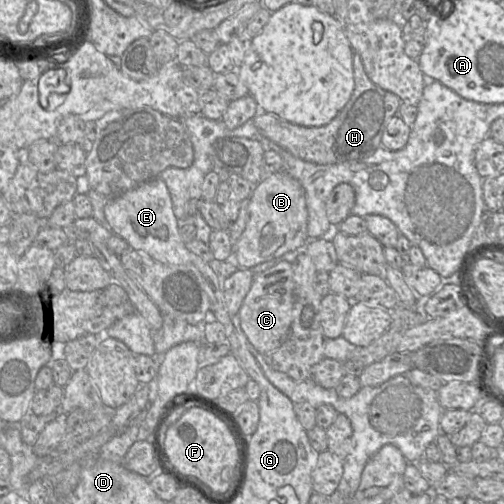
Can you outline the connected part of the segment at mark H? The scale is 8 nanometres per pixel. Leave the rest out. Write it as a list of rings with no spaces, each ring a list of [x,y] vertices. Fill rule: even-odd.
[[[357,53],[353,56],[354,90],[348,103],[326,125],[308,127],[290,123],[279,116],[260,112],[253,122],[263,136],[273,141],[292,155],[319,165],[359,161],[382,147],[381,141],[388,122],[402,105],[400,97],[386,91],[367,76]]]

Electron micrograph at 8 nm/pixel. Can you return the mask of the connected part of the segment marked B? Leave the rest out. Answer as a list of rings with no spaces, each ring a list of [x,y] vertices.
[[[284,170],[264,176],[256,184],[248,199],[248,220],[244,231],[233,246],[233,254],[228,261],[240,265],[243,269],[250,269],[258,264],[277,259],[285,254],[292,254],[304,248],[309,241],[307,236],[308,213],[305,192],[300,183]]]

